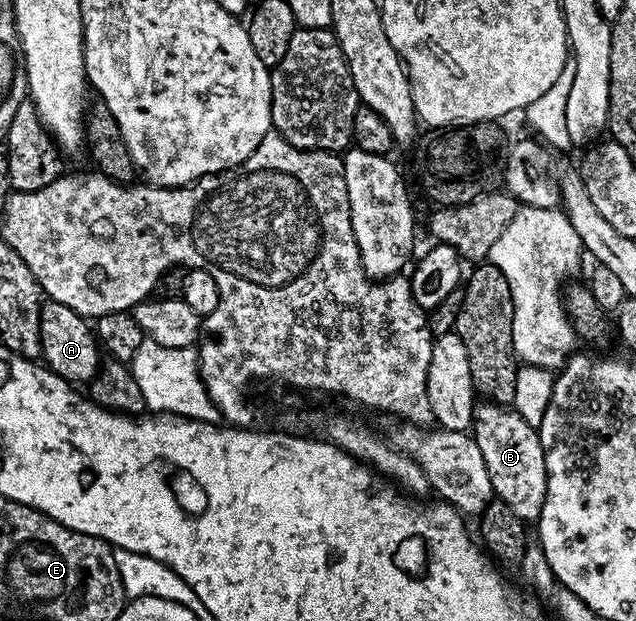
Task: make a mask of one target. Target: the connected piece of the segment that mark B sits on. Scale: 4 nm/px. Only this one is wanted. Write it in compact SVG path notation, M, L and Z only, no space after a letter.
M485 400L474 409L471 433L479 444L479 452L483 452L483 464L487 464L494 495L524 523L536 523L543 512L543 500L547 496L546 451L538 427L527 424L514 409Z

